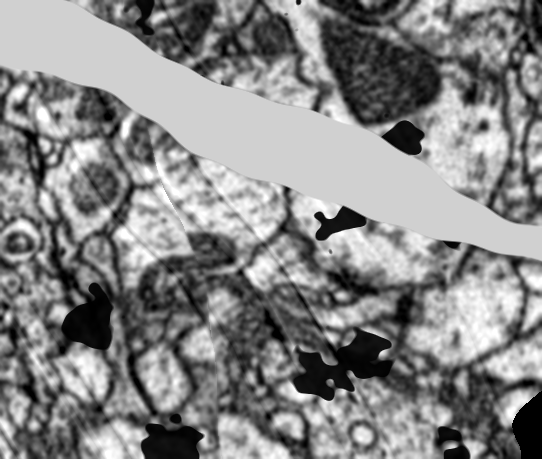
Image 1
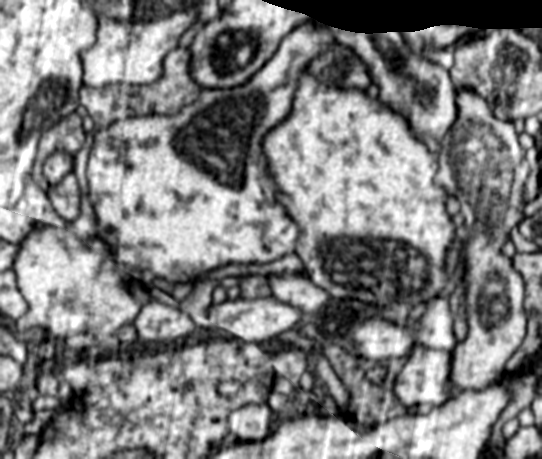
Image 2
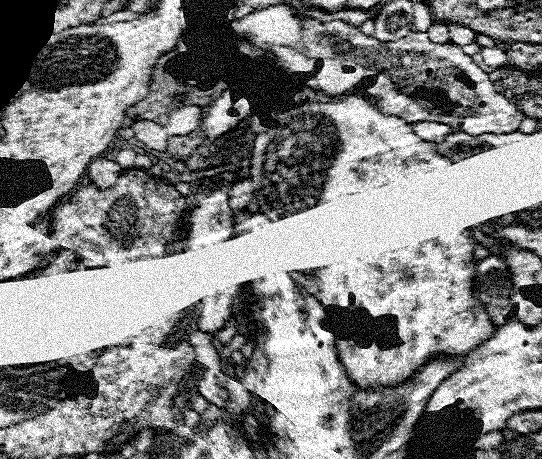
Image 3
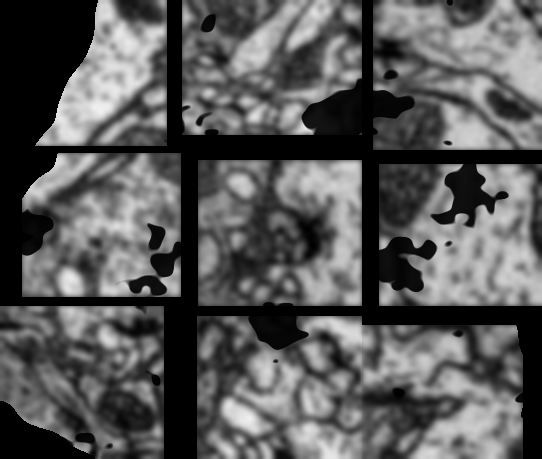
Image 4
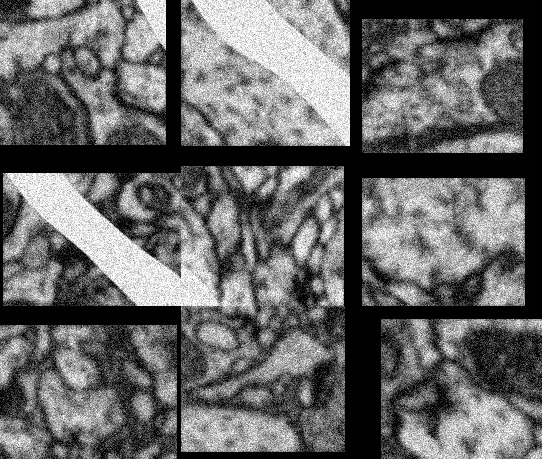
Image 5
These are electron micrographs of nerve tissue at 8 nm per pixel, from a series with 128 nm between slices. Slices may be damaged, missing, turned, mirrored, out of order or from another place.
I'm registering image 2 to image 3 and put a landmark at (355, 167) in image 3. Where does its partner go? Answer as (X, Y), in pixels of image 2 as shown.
(377, 201)

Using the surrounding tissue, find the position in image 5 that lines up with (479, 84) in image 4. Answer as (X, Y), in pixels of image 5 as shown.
(249, 305)

